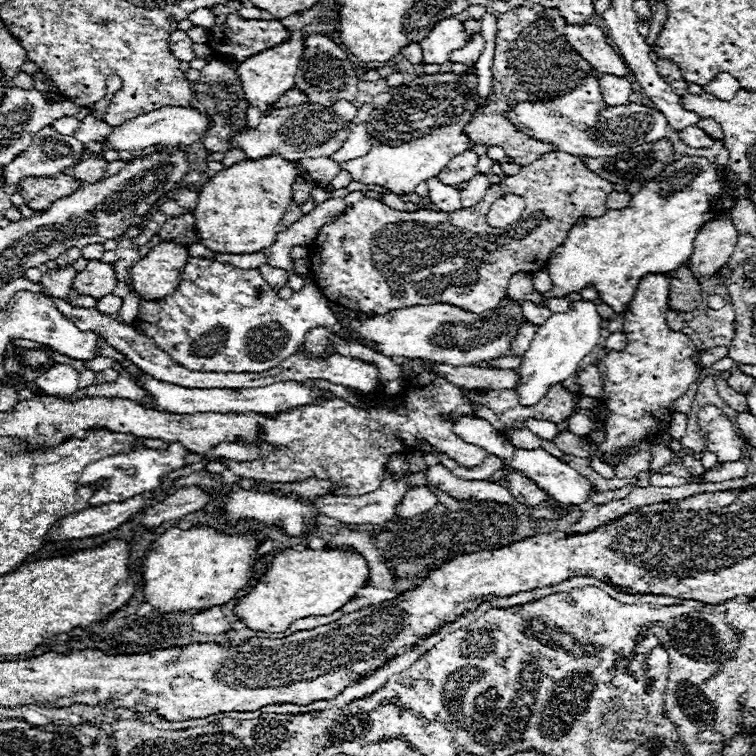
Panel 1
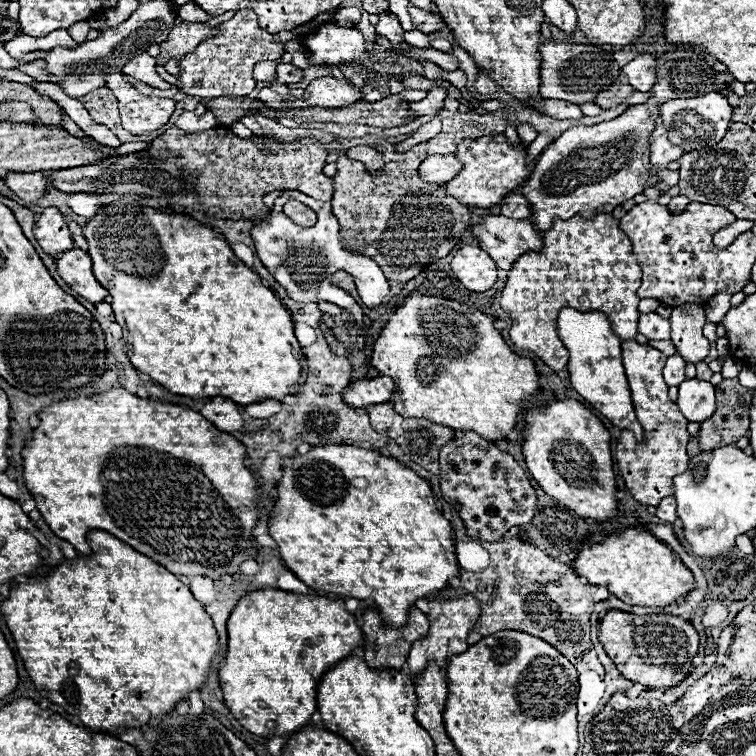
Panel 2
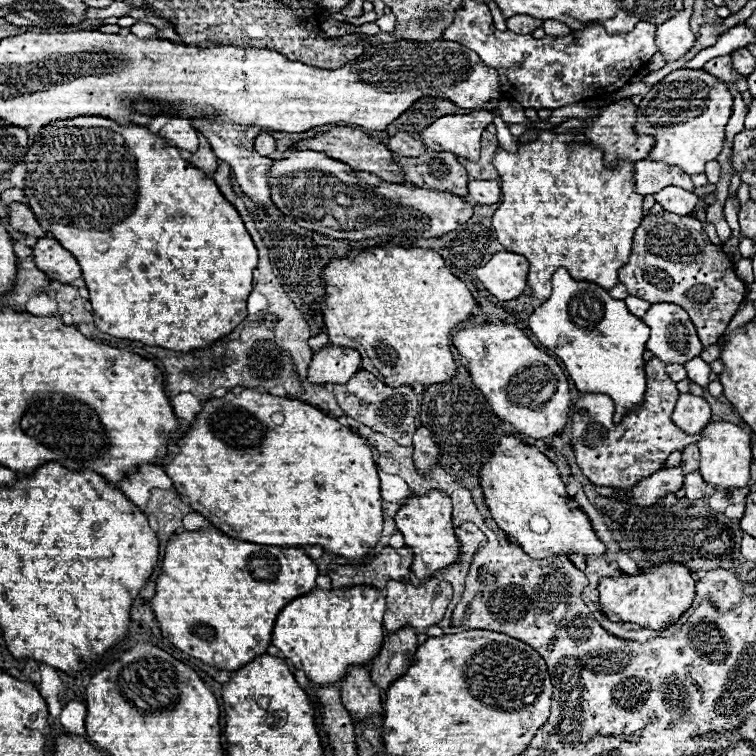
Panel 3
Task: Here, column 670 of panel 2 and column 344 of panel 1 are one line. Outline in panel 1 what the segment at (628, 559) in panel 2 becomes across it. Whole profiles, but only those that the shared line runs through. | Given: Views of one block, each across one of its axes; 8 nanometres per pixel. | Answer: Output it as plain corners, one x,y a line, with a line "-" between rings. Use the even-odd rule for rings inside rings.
344,548
324,550
282,550
268,564
264,576
252,590
240,598
234,614
250,630
284,632
288,626
306,616
328,616
356,596
368,580
368,566
360,554

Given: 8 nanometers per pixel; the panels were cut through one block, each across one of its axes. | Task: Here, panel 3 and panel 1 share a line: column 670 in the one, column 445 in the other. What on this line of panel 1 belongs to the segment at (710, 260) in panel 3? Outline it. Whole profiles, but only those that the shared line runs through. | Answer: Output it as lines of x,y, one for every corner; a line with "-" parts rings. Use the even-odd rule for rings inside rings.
548,152
532,164
524,166
520,174
508,176
500,184
488,188
484,200
480,200
476,206
462,208
458,212
398,212
388,208
380,200
368,198
356,202
334,222
322,226
316,240
308,246
308,258
312,264
310,274
328,300
338,302
340,306
354,312
384,314
396,308
444,302
450,306
458,306
466,312
482,314
486,310
498,308
498,304
506,298
508,280
512,274
542,270
554,248
564,242
568,230
576,224
578,218
606,214
606,198
610,192
614,192
614,184
586,170
578,156
566,152
-
504,194
524,196
526,208
522,216
512,222
512,226
508,226
506,230
498,230
486,224
486,212
490,204

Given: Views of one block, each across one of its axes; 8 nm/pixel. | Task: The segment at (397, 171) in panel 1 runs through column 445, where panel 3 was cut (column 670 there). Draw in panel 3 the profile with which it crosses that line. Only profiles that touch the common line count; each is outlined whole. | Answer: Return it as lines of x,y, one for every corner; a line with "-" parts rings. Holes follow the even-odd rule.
680,68
654,84
646,96
648,102
644,100
642,108
638,108
640,114
634,130
640,136
654,136
654,146
648,158
654,162
666,162
668,166
680,166
690,176
704,172
704,164
716,160
724,144
724,128
730,120
734,100
726,84
704,70

